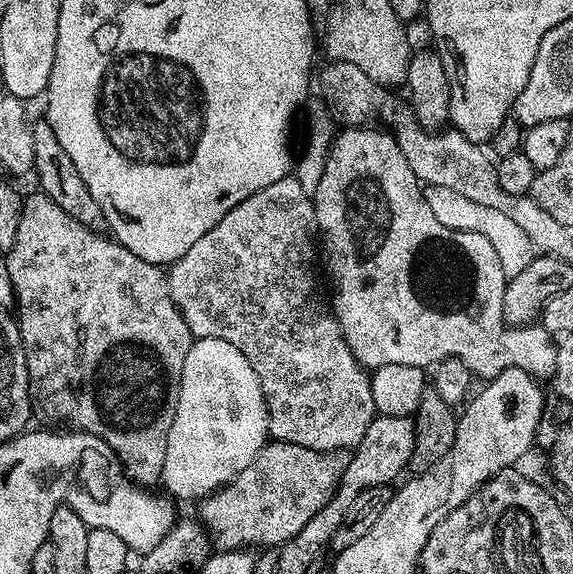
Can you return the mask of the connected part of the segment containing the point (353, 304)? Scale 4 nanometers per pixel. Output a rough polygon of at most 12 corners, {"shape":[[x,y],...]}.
{"shape":[[345,127],[311,196],[358,363],[552,378],[483,235]]}

